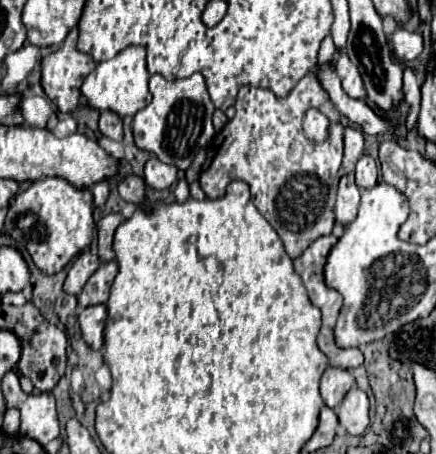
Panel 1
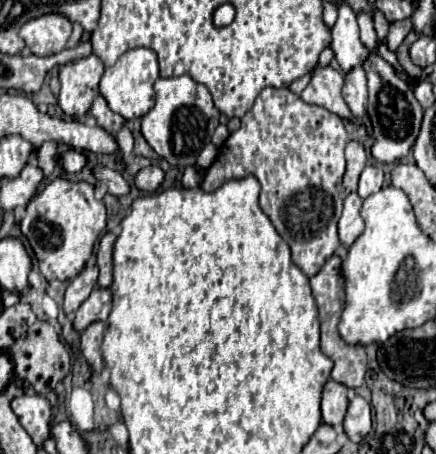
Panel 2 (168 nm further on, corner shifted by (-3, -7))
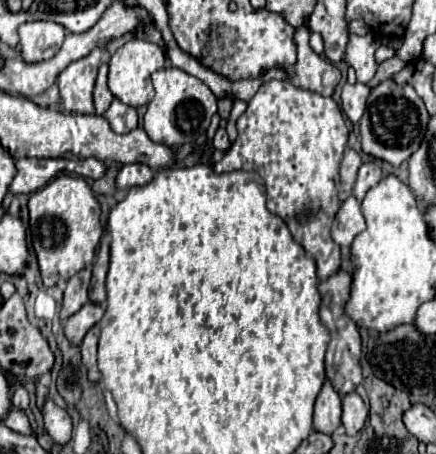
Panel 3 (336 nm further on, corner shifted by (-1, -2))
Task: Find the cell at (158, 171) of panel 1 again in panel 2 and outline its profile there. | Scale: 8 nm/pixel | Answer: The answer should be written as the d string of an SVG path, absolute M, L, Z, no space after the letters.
M148 166L136 174L136 186L144 192L156 192L164 182L164 172L160 166Z

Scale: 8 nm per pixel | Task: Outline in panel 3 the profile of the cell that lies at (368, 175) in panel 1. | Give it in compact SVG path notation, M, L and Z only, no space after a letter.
M364 163L358 169L358 179L356 179L356 185L354 185L354 197L358 201L362 201L364 195L368 193L368 189L372 189L380 179L382 179L380 167L376 163Z

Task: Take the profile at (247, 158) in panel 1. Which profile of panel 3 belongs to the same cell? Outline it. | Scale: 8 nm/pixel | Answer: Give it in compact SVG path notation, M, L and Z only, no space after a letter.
M270 79L262 83L256 95L248 101L248 109L240 115L240 119L236 121L236 127L238 127L238 139L226 151L226 155L214 165L214 171L216 173L236 171L236 169L258 171L258 175L264 179L264 185L266 185L268 211L286 221L294 239L316 261L320 281L326 281L342 265L340 247L330 237L332 221L340 209L340 199L336 189L338 169L340 169L342 153L348 143L348 127L344 123L338 103L332 97L322 97L320 93L300 89L290 81Z

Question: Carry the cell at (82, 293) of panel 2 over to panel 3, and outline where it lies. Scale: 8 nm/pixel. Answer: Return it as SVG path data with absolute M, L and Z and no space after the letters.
M82 269L76 273L66 289L64 289L64 303L60 311L60 321L64 323L68 317L72 317L76 311L82 309L82 305L88 301L88 285L90 285L90 269Z

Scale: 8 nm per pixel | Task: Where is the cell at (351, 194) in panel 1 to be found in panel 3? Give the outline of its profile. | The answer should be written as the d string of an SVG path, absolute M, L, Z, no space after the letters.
M348 197L342 203L342 207L334 219L334 225L332 225L332 239L340 245L342 257L346 263L350 259L350 245L352 245L354 237L358 233L362 233L364 229L366 229L366 223L364 223L364 215L360 211L360 203L356 201L356 197Z

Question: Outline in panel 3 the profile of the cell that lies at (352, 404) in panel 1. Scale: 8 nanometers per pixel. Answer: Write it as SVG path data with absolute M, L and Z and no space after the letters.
M348 393L342 397L342 425L346 429L346 435L356 435L368 419L368 407L360 399L360 395Z

